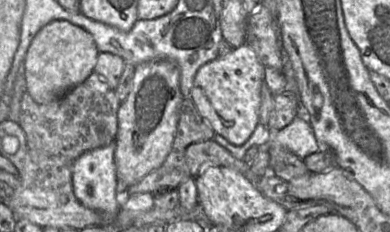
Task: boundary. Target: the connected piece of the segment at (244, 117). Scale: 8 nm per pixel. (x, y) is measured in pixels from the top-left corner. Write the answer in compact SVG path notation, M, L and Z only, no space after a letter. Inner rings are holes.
M244 43L228 54L202 65L194 77L190 97L215 134L223 136L233 145L241 146L259 124L264 80L265 66L259 61L255 51Z

